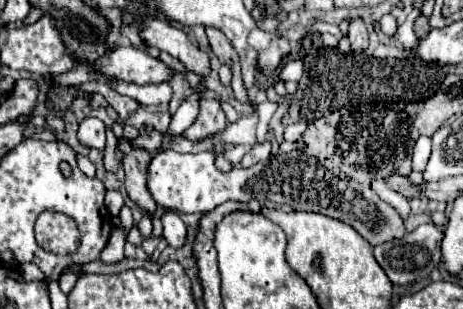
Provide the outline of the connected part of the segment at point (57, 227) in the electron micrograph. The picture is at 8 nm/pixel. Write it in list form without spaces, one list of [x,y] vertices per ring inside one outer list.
[[[51,211],[41,213],[35,225],[35,235],[37,235],[37,243],[45,251],[59,255],[73,253],[79,245],[75,221],[61,213],[51,213]]]

